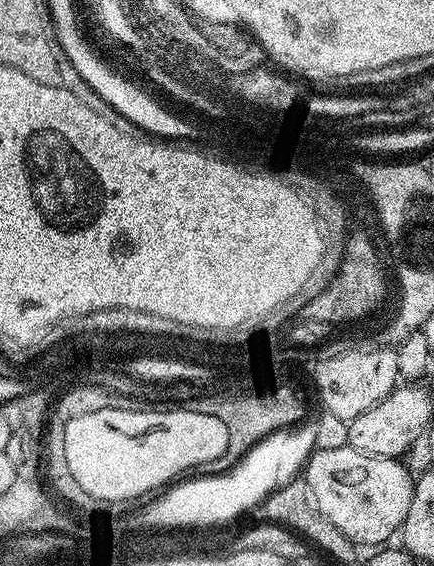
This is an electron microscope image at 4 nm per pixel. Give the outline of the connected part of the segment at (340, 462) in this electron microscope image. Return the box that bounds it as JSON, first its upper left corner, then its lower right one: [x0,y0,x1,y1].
[304,449,416,547]

